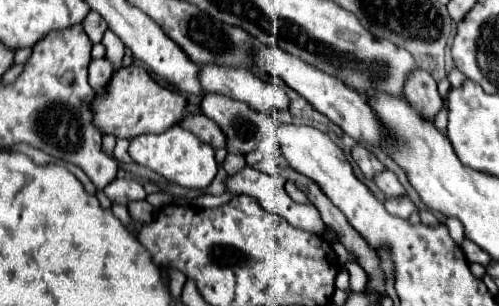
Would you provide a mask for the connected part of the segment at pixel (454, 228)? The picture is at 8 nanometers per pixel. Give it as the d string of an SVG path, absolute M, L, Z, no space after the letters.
M447 218L445 226L449 228L449 236L451 236L457 244L461 244L463 238L465 238L465 234L463 234L463 224L461 224L457 218Z

